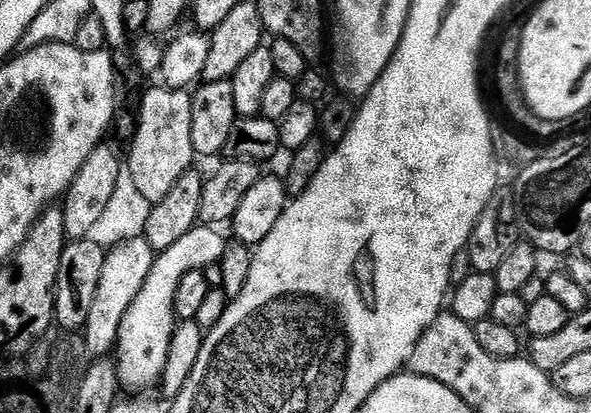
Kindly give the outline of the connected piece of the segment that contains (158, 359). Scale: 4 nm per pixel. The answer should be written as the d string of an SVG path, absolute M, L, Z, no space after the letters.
M199 223L192 231L188 231L188 235L182 236L178 242L172 243L172 247L161 250L155 256L152 271L144 281L144 287L140 287L140 295L136 295L132 307L128 307L128 315L124 315L120 323L116 368L118 383L123 390L150 389L153 385L155 388L161 382L176 324L174 304L177 288L189 272L204 270L210 264L221 262L228 241L218 232L217 228Z

